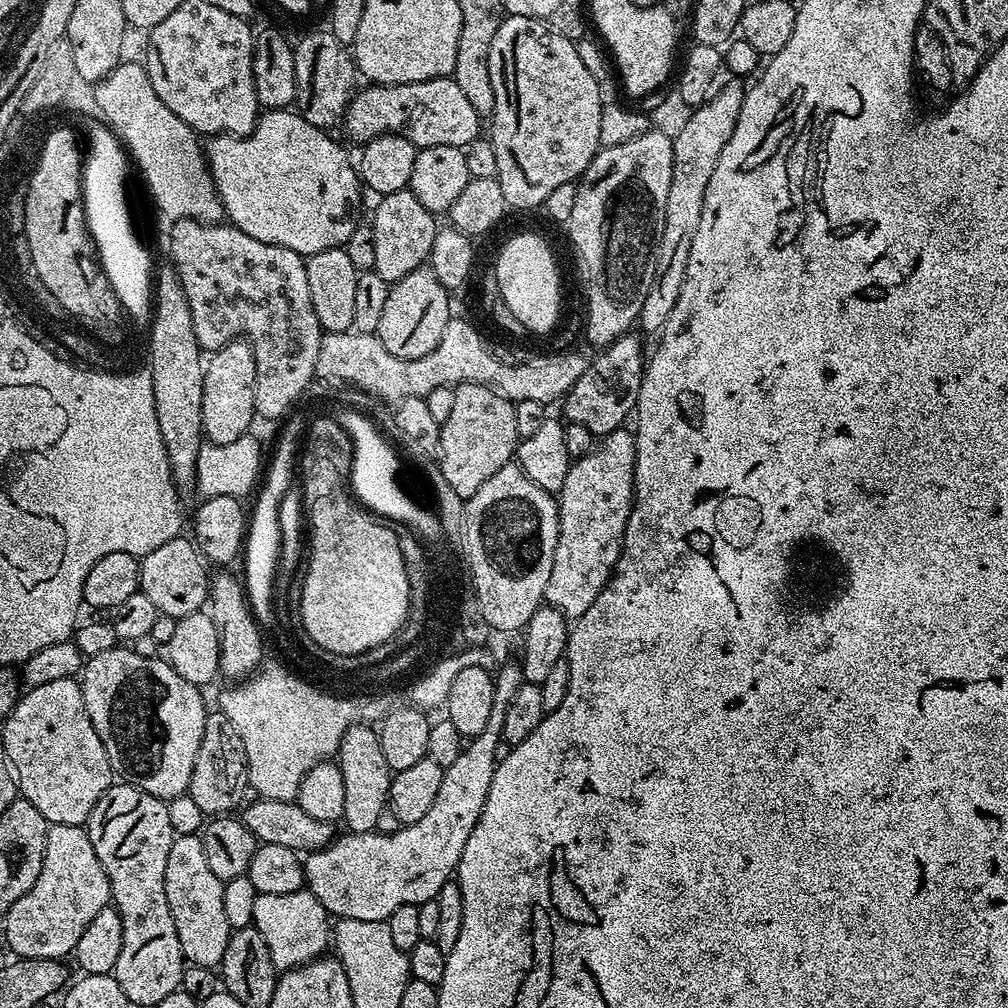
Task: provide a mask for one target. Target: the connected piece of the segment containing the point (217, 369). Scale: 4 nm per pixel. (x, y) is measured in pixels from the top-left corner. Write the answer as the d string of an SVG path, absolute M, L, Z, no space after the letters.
M237 338L215 349L204 364L203 431L215 444L229 444L245 435L251 429L248 427L252 424L252 416L257 415L256 359L252 349L247 339Z

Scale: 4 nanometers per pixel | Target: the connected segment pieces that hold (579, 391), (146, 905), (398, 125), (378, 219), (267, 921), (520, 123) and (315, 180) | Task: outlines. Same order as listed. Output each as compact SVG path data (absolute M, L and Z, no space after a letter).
M625 334L613 340L611 344L603 349L601 356L592 356L588 369L574 382L574 386L563 397L563 415L572 422L585 422L594 434L607 434L621 427L628 415L637 411L640 402L640 391L644 381L644 369L646 367L646 352L644 356L644 344L633 334Z
M113 783L100 800L100 836L95 837L96 851L106 861L112 894L124 915L122 954L118 954L114 975L133 1005L159 1006L166 994L181 987L186 971L178 926L164 885L174 833L167 803L132 784Z
M454 78L419 80L409 84L372 82L367 86L369 88L364 88L361 92L359 89L348 101L342 121L342 128L359 142L403 130L417 149L422 149L439 144L467 146L481 135L481 113L476 111L476 107Z
M405 190L383 193L381 205L370 216L375 238L375 271L379 272L384 280L395 282L401 280L412 269L421 267L432 254L438 231L436 220L437 217L415 192Z
M310 890L290 892L288 894L270 894L262 892L257 895L254 925L265 935L266 942L276 962L285 960L285 965L295 966L309 960L317 959L328 944L330 936L330 913L324 903Z
M508 14L505 15L504 20L498 26L498 34L494 34L494 42L490 46L490 70L493 74L500 74L500 71L504 71L502 99L497 103L496 111L491 117L491 120L493 120L490 139L498 154L498 170L496 171L496 176L504 191L505 201L507 201L511 207L513 204L516 208L538 207L539 209L541 205L545 203L548 195L550 195L557 186L579 181L581 177L583 177L592 157L596 155L602 144L600 131L602 130L602 120L606 104L605 101L600 101L600 80L596 74L587 68L585 62L579 56L577 41L573 39L573 37L563 36L560 32L563 31L549 26L545 21L536 20L532 16L513 16Z
M273 108L265 111L256 121L255 128L247 135L237 134L216 134L211 137L212 141L206 144L206 159L208 167L212 174L212 180L216 184L216 191L220 194L223 209L227 212L227 219L241 228L246 234L250 234L259 240L265 240L271 244L281 244L284 248L289 248L301 254L311 254L321 252L327 248L338 248L347 245L350 234L354 234L358 223L356 217L356 207L360 208L362 204L362 177L358 171L357 165L352 164L348 157L348 152L336 140L331 140L325 129L318 128L306 119L299 111L285 110L283 108Z

